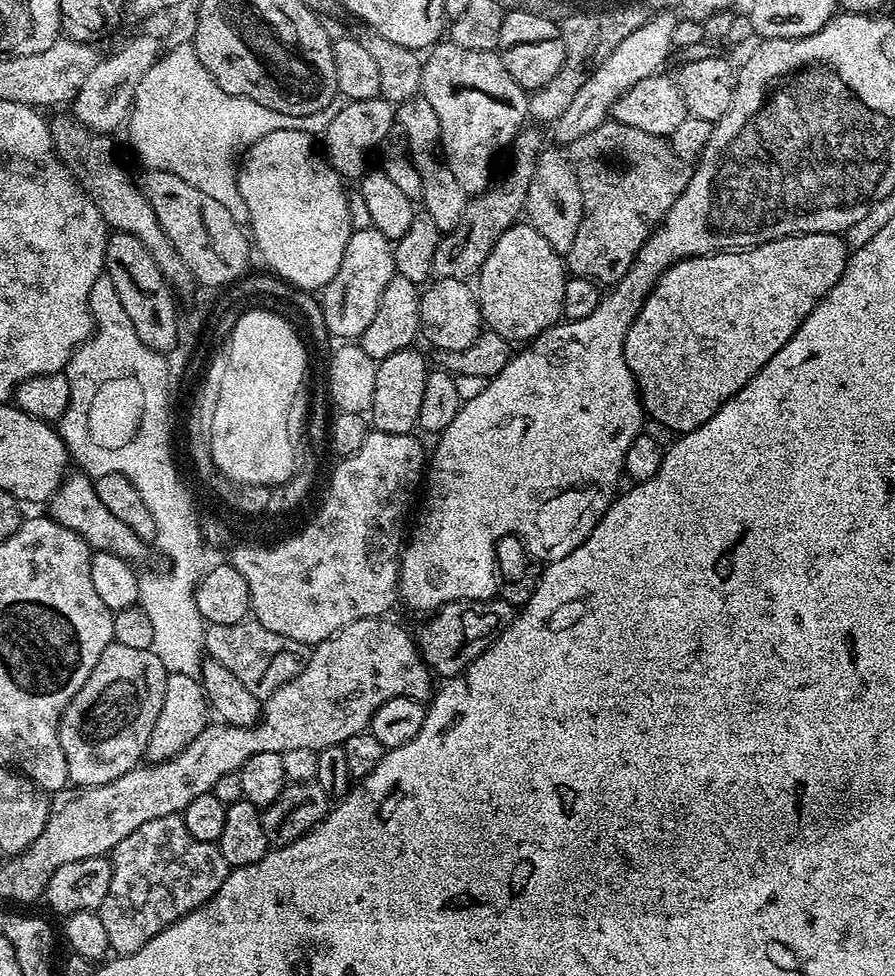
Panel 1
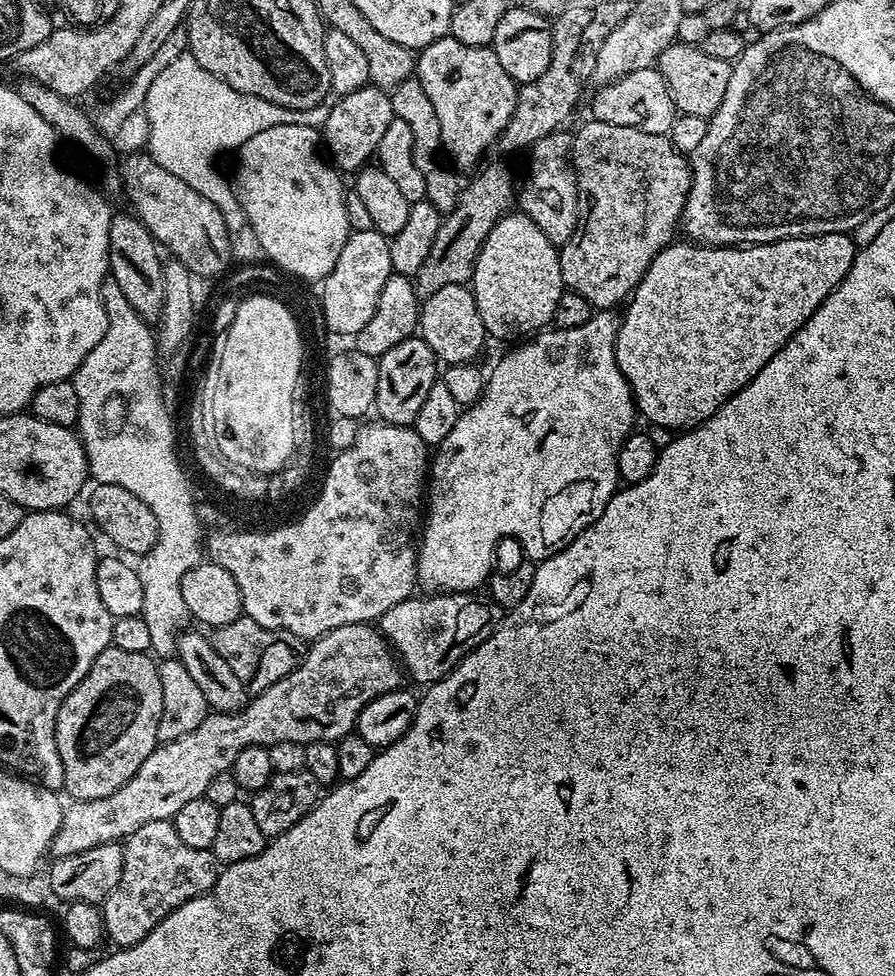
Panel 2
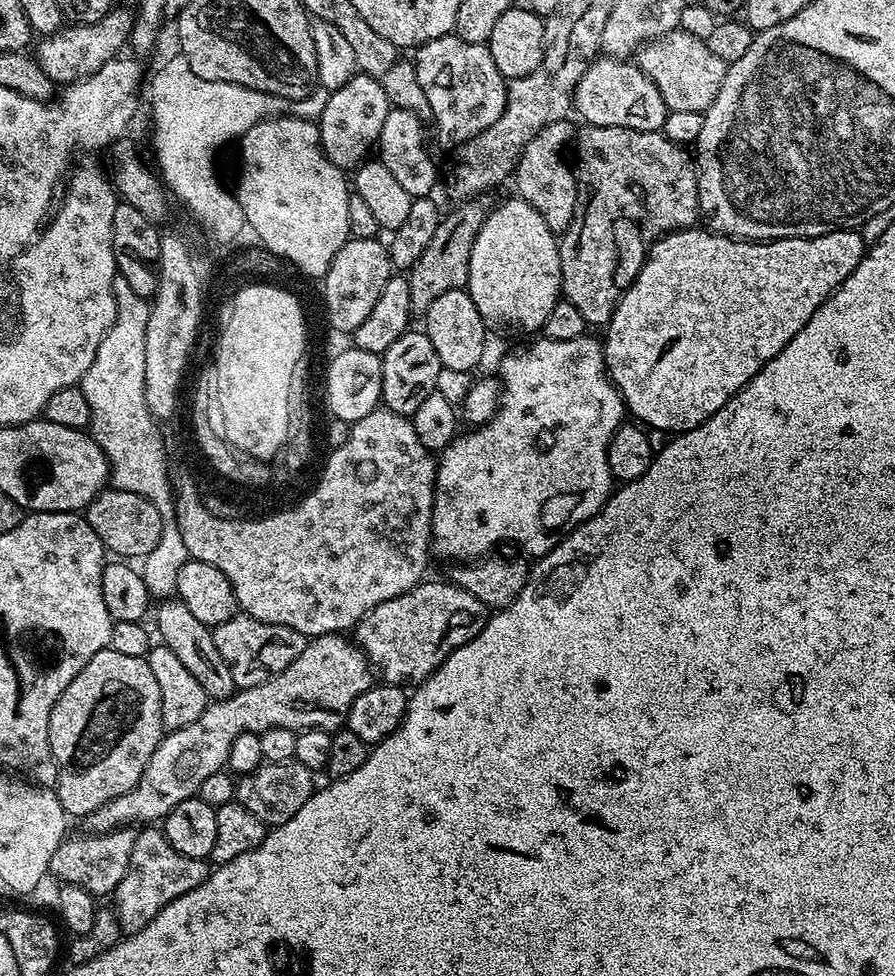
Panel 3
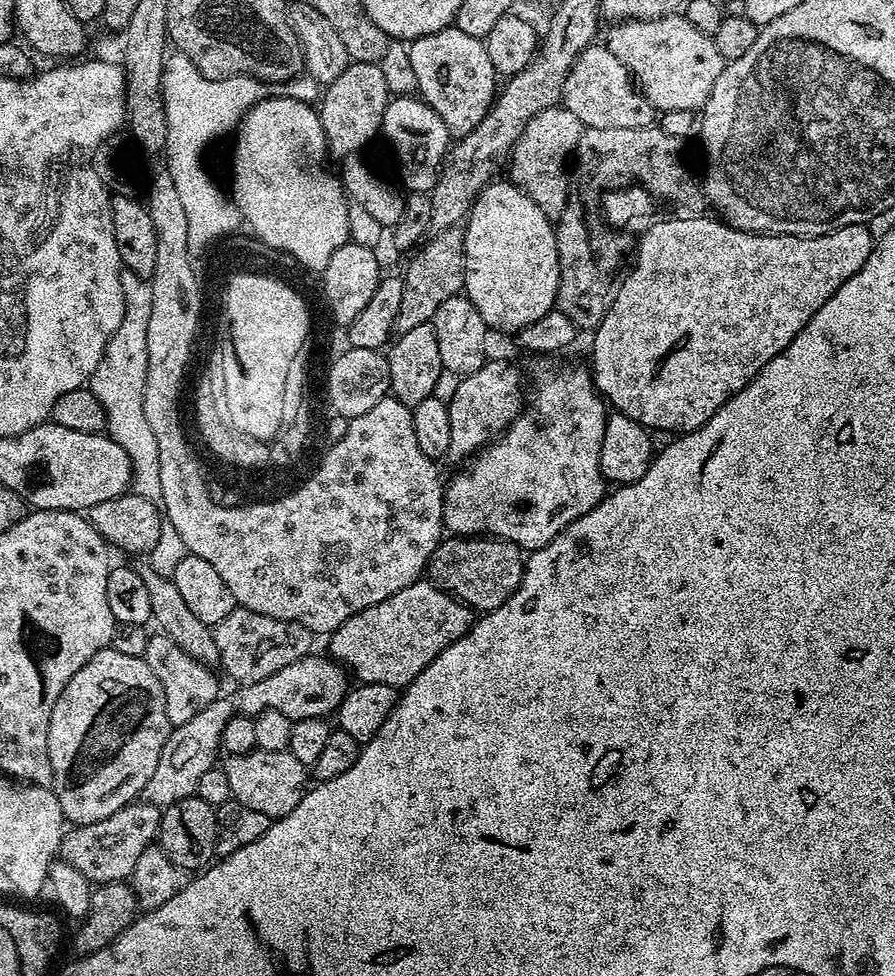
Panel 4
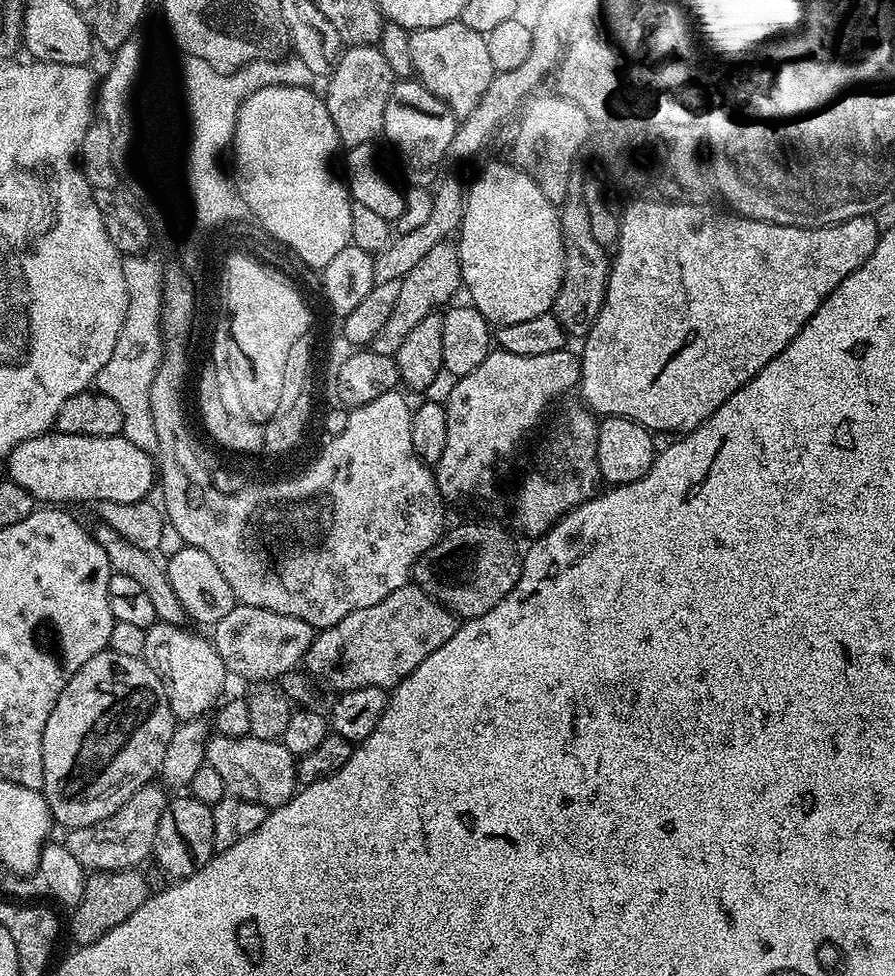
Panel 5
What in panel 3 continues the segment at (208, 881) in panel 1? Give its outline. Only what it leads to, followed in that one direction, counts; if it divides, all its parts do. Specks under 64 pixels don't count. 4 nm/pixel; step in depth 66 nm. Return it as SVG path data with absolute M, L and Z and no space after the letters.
M146 826L137 831L134 850L130 852L130 866L114 893L114 911L120 919L121 933L141 932L167 904L174 902L174 898L182 898L182 894L202 886L209 871L205 861L178 854L159 827Z

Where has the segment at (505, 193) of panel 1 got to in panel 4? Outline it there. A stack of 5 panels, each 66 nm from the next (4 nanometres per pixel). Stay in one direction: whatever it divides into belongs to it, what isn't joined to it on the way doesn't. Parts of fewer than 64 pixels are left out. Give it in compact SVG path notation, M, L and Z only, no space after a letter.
M457 226L448 228L445 232L435 233L416 254L417 256L409 262L408 269L402 272L404 289L402 290L402 310L396 319L397 333L414 330L414 326L429 323L435 318L435 311L442 302L461 295L464 291L466 250L463 227Z

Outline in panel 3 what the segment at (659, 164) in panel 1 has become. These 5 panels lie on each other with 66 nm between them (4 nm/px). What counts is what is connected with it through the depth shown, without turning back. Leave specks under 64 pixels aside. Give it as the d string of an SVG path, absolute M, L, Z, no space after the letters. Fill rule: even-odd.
M593 124L581 127L574 141L574 171L576 174L576 213L570 222L567 232L559 237L560 245L560 290L563 299L569 300L582 314L585 325L607 325L608 319L614 314L616 302L634 282L634 278L642 270L644 259L648 257L648 250L660 239L661 236L675 232L681 228L695 225L700 212L700 191L696 181L696 162L693 153L683 144L675 144L670 138L664 136L660 130L645 130L643 127L620 128L616 124L610 126L594 126ZM632 188L636 191L636 208L644 219L644 224L632 224Z

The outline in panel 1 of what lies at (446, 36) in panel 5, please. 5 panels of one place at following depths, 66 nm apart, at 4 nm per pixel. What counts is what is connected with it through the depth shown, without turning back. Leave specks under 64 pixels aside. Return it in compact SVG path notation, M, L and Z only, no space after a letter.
M440 42L422 63L420 91L438 114L442 159L464 192L483 192L493 175L494 161L529 119L529 93L510 78L510 70L495 51L466 50L451 42Z

